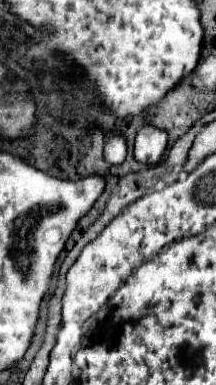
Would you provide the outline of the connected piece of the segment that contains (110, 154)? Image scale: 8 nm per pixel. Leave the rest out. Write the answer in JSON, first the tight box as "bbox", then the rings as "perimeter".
{"bbox":[105,133,127,165],"perimeter":[[[113,133],[107,137],[105,143],[105,159],[113,165],[119,165],[125,161],[125,151],[127,151],[127,141],[125,135],[121,133]]]}

